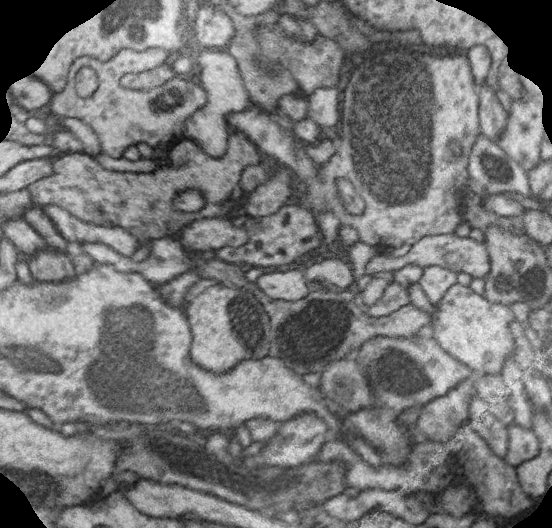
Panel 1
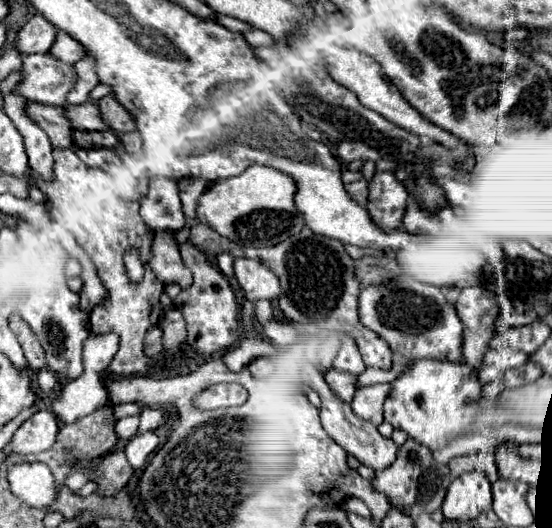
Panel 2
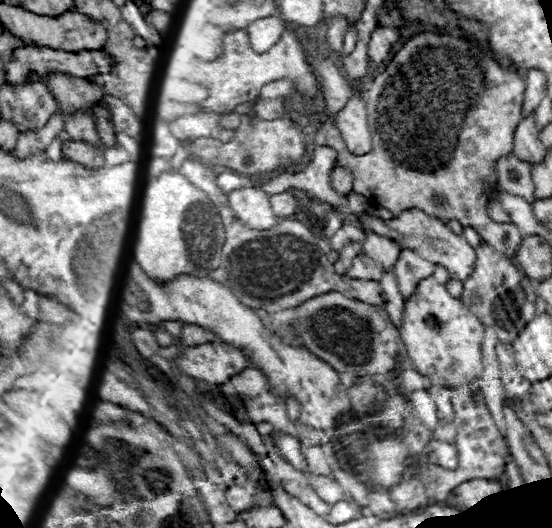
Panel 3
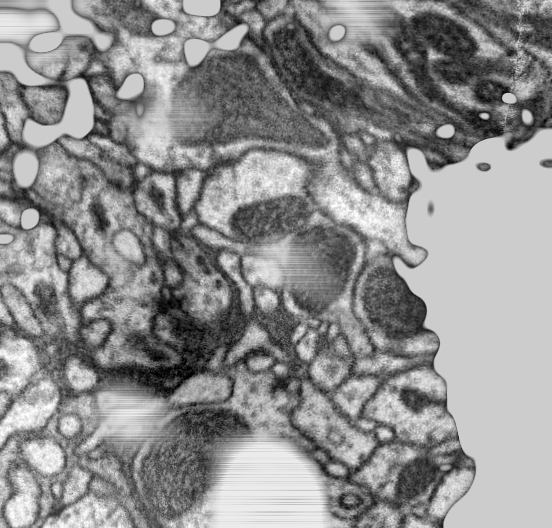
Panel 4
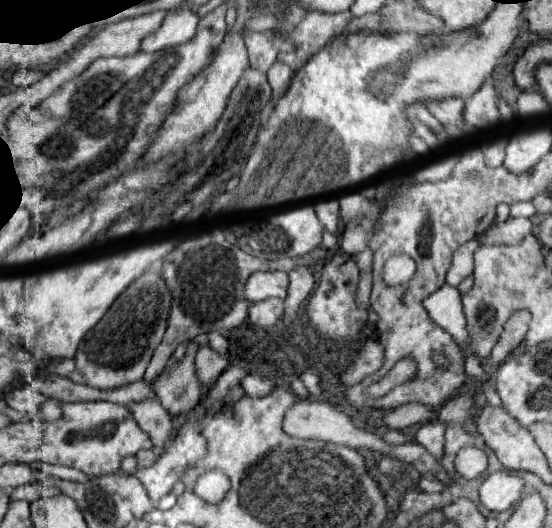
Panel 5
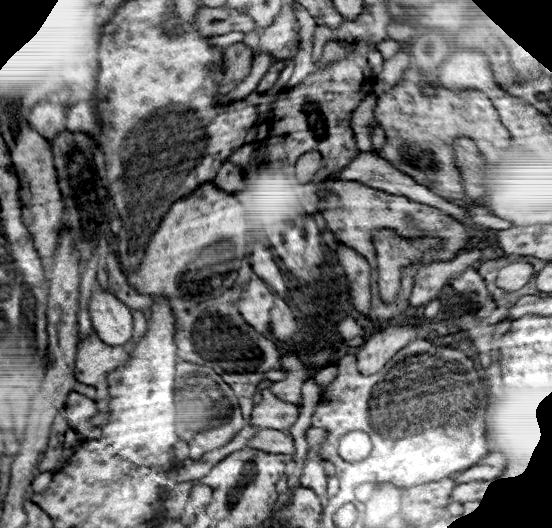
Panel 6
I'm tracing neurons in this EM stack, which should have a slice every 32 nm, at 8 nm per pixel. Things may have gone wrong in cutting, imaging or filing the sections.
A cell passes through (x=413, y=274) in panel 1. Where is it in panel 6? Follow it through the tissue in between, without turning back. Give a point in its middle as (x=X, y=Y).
(x=275, y=413)

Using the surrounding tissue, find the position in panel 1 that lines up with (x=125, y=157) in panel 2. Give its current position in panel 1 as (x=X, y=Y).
(x=84, y=247)

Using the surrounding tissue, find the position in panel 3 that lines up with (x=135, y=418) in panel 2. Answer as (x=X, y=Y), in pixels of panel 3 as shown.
(x=346, y=48)

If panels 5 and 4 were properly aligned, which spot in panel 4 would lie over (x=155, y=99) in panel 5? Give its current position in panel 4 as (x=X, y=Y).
(x=384, y=38)

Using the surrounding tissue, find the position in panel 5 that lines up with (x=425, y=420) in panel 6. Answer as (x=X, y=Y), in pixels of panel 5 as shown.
(x=287, y=521)

